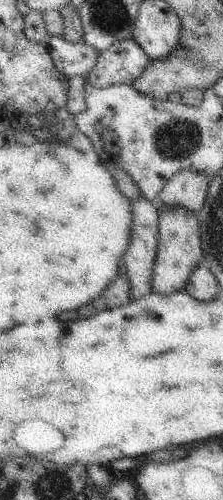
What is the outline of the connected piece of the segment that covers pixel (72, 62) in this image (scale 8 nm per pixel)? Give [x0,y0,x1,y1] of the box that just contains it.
[50,35,103,78]

